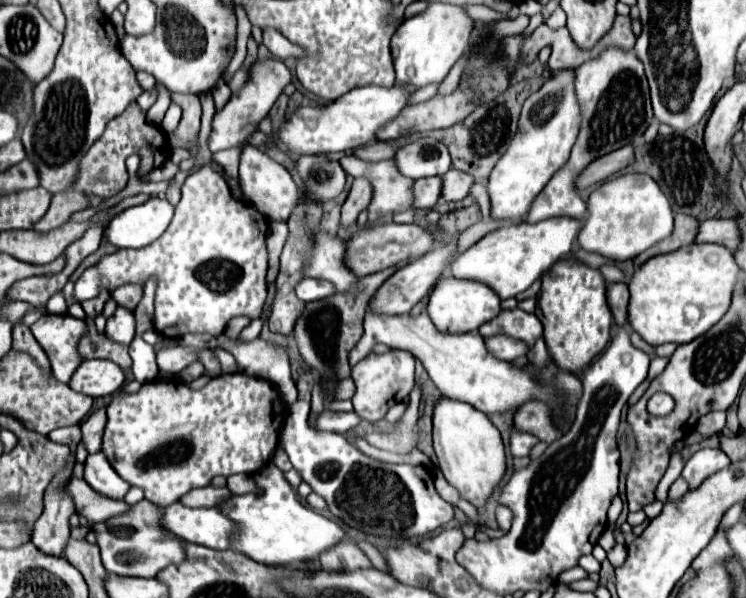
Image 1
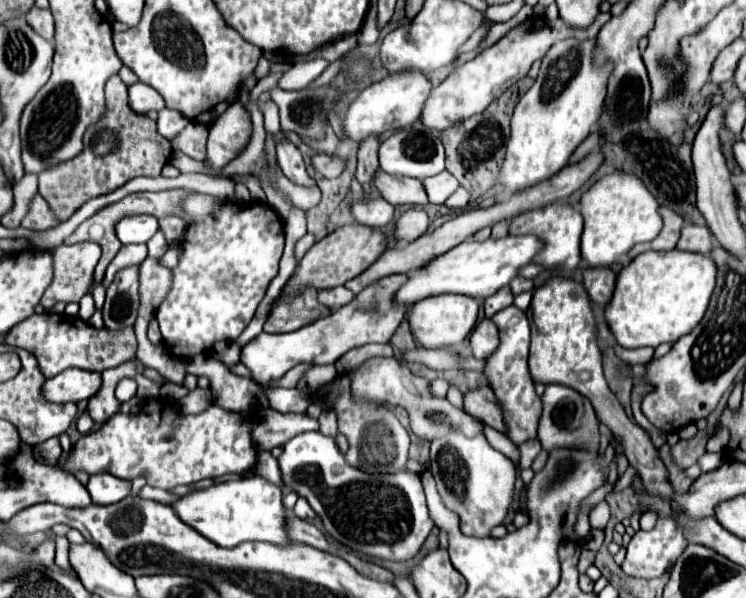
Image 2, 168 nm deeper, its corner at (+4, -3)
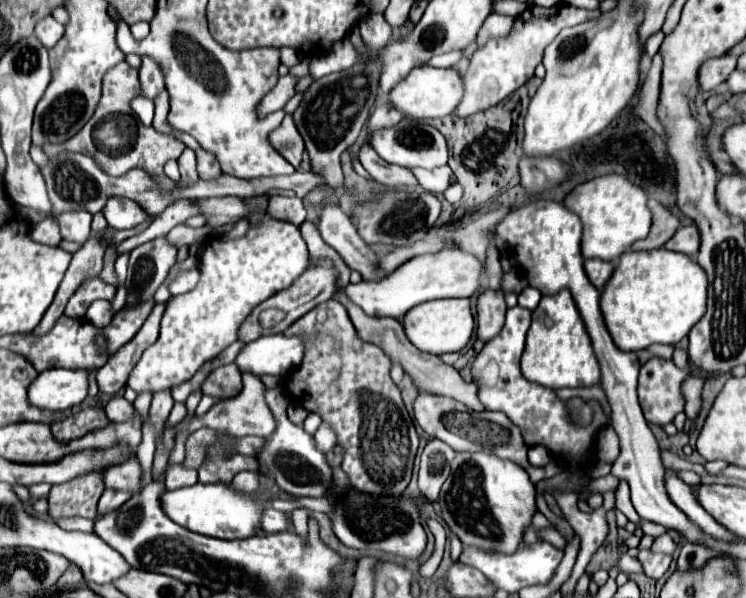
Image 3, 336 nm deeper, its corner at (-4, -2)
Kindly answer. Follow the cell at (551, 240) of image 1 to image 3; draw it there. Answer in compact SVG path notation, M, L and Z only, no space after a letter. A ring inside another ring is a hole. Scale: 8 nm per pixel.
M448 248L434 254L422 254L400 268L396 268L390 276L378 282L360 282L348 284L344 288L344 296L360 306L370 316L392 316L402 318L410 308L436 300L436 298L470 298L476 290L480 290L480 276L486 272L486 264L478 260L472 252Z

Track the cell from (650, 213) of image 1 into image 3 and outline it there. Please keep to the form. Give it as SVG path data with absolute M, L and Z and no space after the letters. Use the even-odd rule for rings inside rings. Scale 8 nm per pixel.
M606 174L576 186L564 200L566 208L572 208L584 224L582 252L584 258L600 258L606 262L618 260L636 240L648 236L652 228L652 212L648 208L648 194L632 184L626 176Z

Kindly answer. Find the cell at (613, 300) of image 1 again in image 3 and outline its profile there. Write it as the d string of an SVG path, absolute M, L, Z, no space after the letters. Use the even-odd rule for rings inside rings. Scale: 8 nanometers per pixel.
M584 260L584 270L590 278L590 282L602 290L606 286L606 282L612 278L612 272L614 272L614 266L610 262L604 262L604 260Z

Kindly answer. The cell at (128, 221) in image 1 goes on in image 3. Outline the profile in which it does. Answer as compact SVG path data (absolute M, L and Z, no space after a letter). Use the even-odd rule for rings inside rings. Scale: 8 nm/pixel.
M118 196L108 200L102 214L106 216L110 228L114 228L114 230L132 230L132 228L138 228L144 222L154 220L138 204L132 204L132 200L120 200Z

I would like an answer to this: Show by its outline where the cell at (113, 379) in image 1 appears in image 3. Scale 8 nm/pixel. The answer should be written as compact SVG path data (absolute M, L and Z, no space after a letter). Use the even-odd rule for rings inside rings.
M52 368L36 376L32 388L28 388L28 400L36 408L68 410L82 404L88 396L88 378L86 370Z

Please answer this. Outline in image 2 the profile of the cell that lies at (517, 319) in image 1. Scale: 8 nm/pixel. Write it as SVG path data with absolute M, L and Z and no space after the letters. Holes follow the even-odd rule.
M510 305L502 311L498 311L492 321L498 325L500 331L500 345L496 351L486 360L484 375L494 391L494 397L498 399L500 409L504 409L504 421L508 421L508 433L506 437L514 445L522 445L528 439L536 439L536 429L542 413L542 401L534 391L532 377L528 373L528 347L530 347L530 323L524 311L520 311L516 305Z

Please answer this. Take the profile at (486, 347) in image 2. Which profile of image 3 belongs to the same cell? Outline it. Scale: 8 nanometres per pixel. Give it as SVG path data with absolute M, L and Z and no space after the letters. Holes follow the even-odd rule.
M486 290L478 298L478 328L476 336L486 344L490 342L504 326L504 314L506 314L506 302L502 292Z

